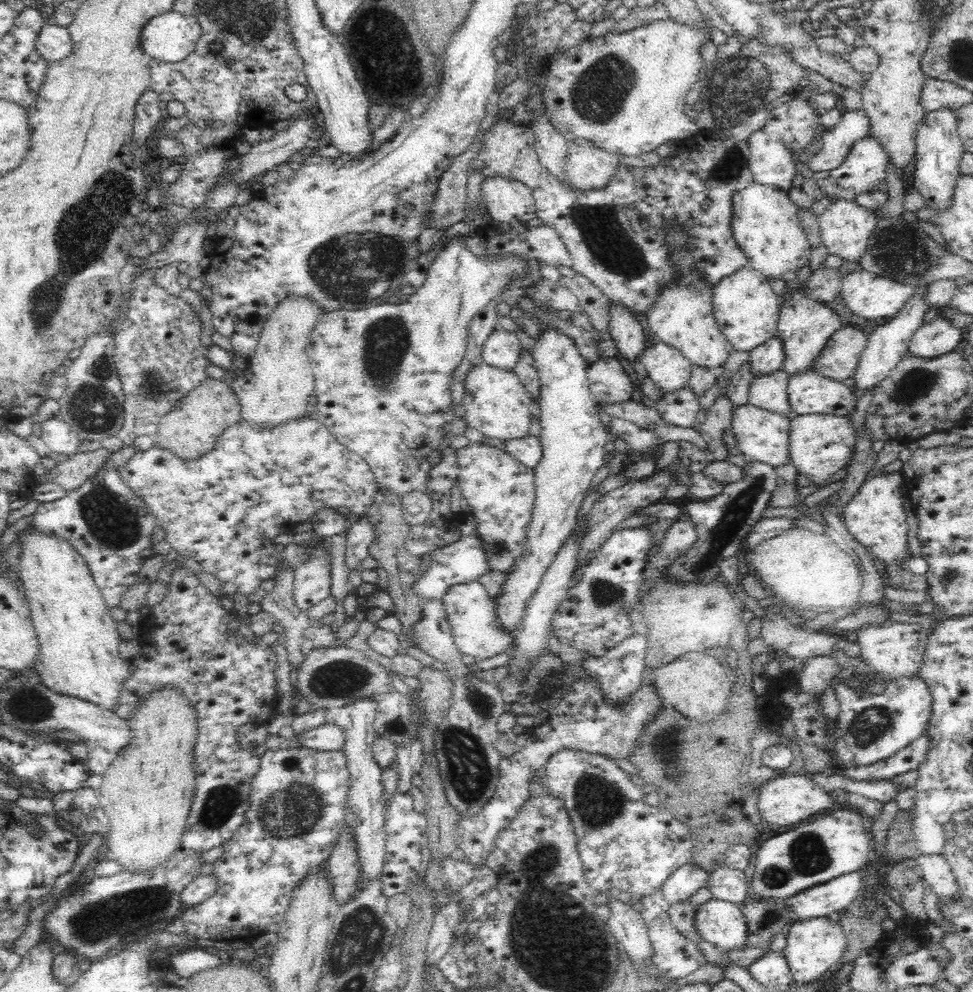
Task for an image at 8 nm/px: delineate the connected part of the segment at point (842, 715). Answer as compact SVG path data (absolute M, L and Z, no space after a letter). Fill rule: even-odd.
M918 675L896 677L885 683L881 694L859 694L842 682L835 682L840 711L836 725L847 747L854 753L850 766L868 766L883 761L920 738L929 723L933 698L930 687Z

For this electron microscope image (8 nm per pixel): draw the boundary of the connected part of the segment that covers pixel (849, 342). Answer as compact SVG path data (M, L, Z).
M842 326L832 334L819 356L812 361L812 370L838 382L853 378L867 345L867 335L860 328Z

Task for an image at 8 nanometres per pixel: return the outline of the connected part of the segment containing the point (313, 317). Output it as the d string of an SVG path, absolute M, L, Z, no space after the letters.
M289 297L268 316L248 368L230 382L241 406L241 420L272 428L308 416L306 406L313 400L315 376L307 346L314 325L324 313L321 306L304 297Z

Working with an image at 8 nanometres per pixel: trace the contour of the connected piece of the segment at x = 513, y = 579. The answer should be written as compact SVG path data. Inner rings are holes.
M546 327L537 334L532 353L541 386L538 417L543 455L534 468L534 508L525 539L528 552L506 573L501 593L493 600L502 631L510 634L514 634L518 626L521 626L528 600L538 590L542 576L556 559L564 542L577 530L578 511L594 474L605 464L604 445L610 439L598 416L597 402L591 395L587 377L588 363L584 357L580 357L574 340L558 329Z

